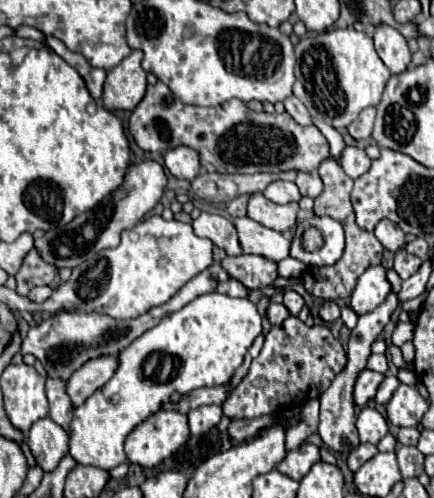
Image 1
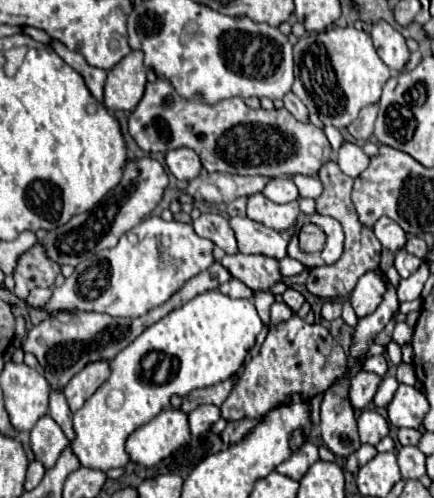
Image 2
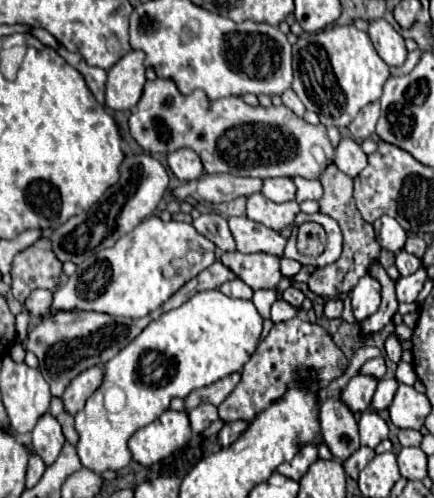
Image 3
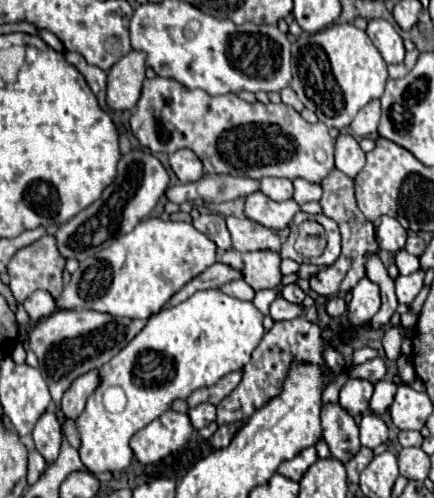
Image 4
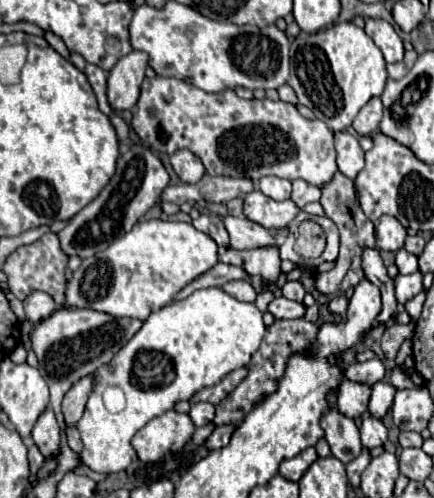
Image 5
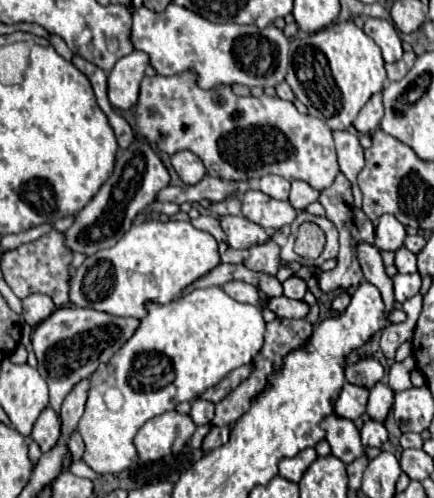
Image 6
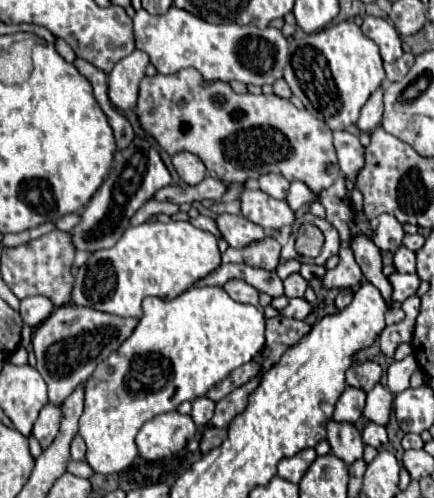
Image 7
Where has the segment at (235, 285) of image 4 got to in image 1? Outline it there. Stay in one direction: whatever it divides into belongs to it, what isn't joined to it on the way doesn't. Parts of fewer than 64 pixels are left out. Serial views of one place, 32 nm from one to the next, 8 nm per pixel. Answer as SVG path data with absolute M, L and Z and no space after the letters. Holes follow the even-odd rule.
M230 278L228 282L218 284L218 292L228 294L228 296L232 296L232 298L248 298L248 294L250 294L250 290L244 288L244 284L240 284L240 282L234 280L234 278Z

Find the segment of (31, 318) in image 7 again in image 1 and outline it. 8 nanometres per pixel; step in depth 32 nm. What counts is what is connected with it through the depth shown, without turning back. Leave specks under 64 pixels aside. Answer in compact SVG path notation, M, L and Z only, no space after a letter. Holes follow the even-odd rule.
M36 286L36 288L32 288L30 290L30 294L28 294L28 298L32 300L32 302L44 302L48 296L52 294L52 288L50 286Z

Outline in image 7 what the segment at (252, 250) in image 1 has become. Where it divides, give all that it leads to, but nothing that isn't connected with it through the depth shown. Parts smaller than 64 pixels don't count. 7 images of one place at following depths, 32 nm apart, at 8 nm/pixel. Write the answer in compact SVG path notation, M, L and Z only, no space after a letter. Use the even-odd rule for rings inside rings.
M218 214L214 222L216 222L218 232L222 234L222 238L224 238L230 246L234 246L234 248L242 248L242 246L246 246L246 244L250 244L250 242L254 242L254 240L266 238L264 230L262 230L258 224L246 220L244 216Z

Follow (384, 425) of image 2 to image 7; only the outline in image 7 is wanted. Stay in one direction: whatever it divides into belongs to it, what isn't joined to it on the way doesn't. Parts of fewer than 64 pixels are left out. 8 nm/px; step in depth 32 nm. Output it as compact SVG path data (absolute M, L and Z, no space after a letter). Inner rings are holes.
M368 422L366 428L364 428L364 432L362 432L362 440L364 440L364 444L368 444L368 446L380 448L380 446L386 444L386 440L388 440L388 436L386 436L386 428Z

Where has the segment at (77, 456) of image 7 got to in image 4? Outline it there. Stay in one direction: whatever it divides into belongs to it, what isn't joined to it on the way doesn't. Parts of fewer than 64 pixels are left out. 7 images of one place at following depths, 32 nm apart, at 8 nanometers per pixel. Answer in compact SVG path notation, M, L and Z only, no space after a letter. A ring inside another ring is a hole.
M72 420L64 422L64 436L66 436L66 440L70 442L72 448L76 448L76 450L80 448L80 434L78 434L78 430L76 430L76 426L74 426Z

